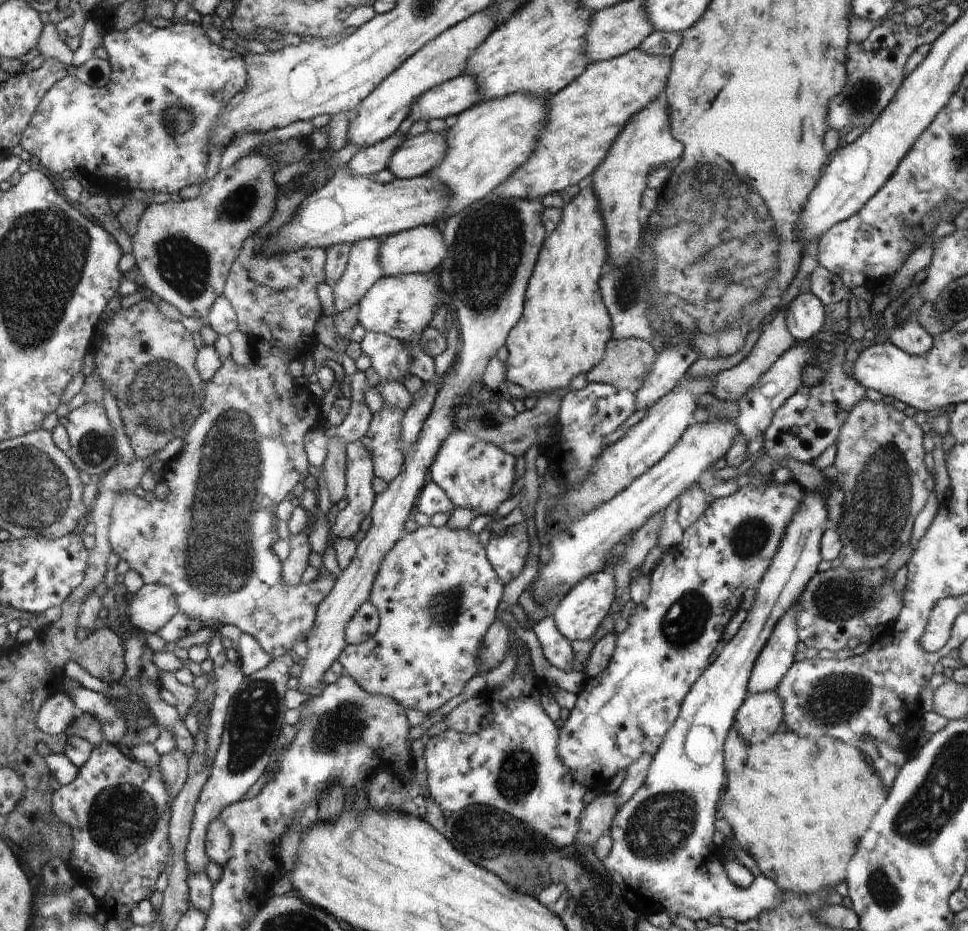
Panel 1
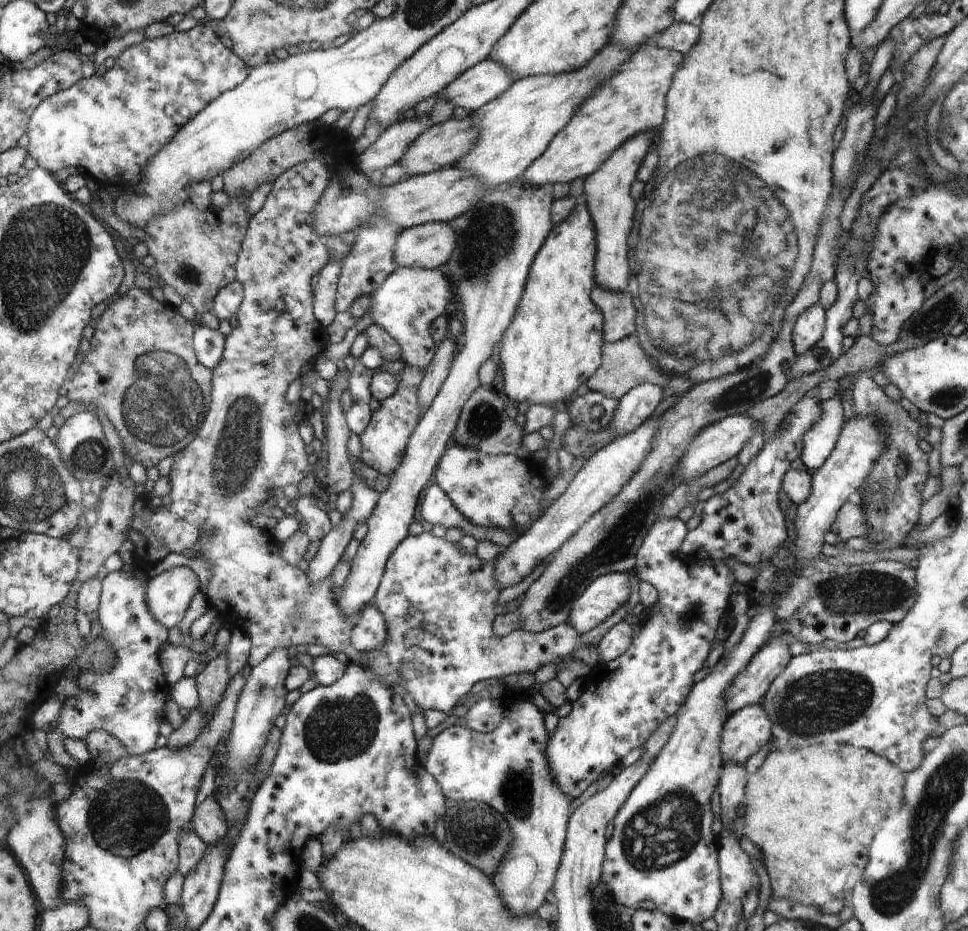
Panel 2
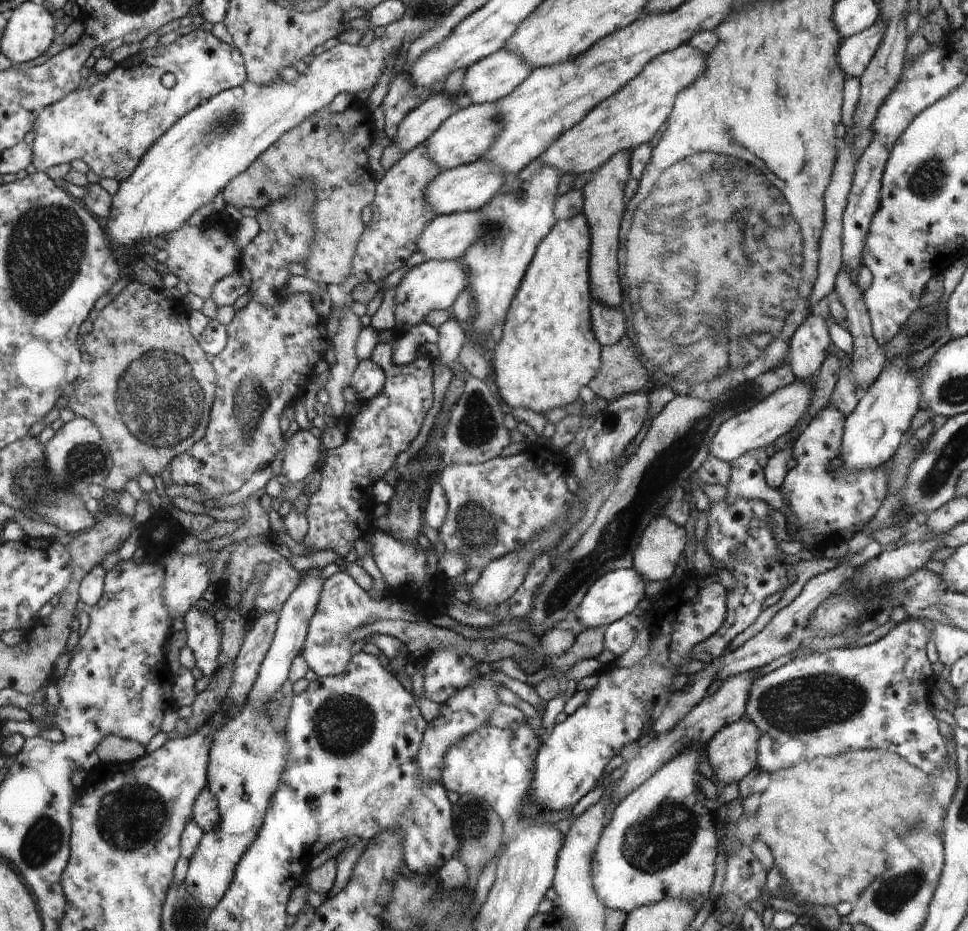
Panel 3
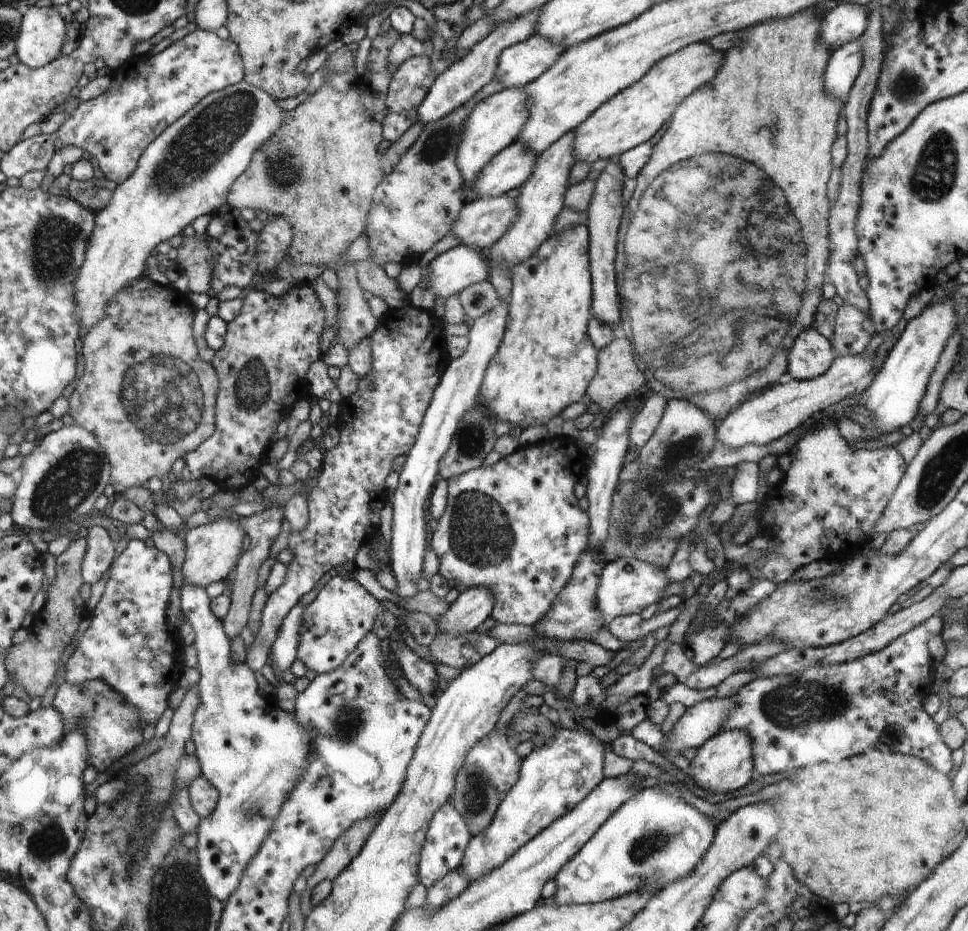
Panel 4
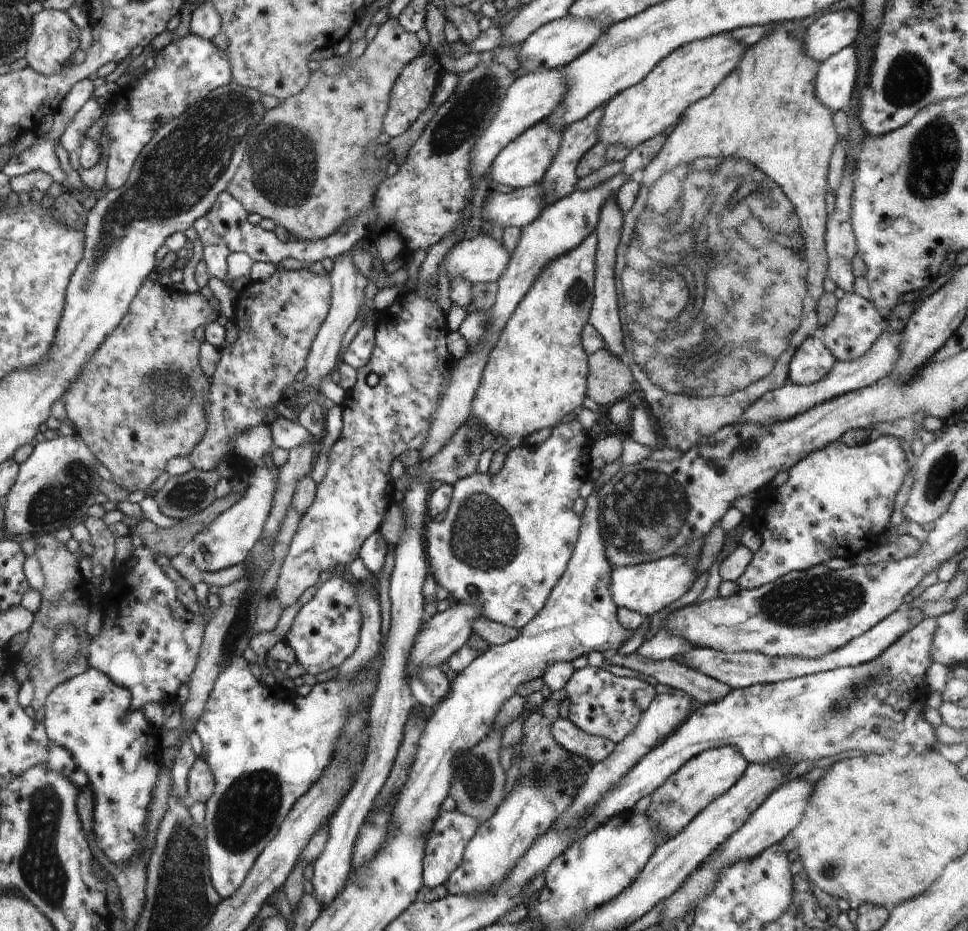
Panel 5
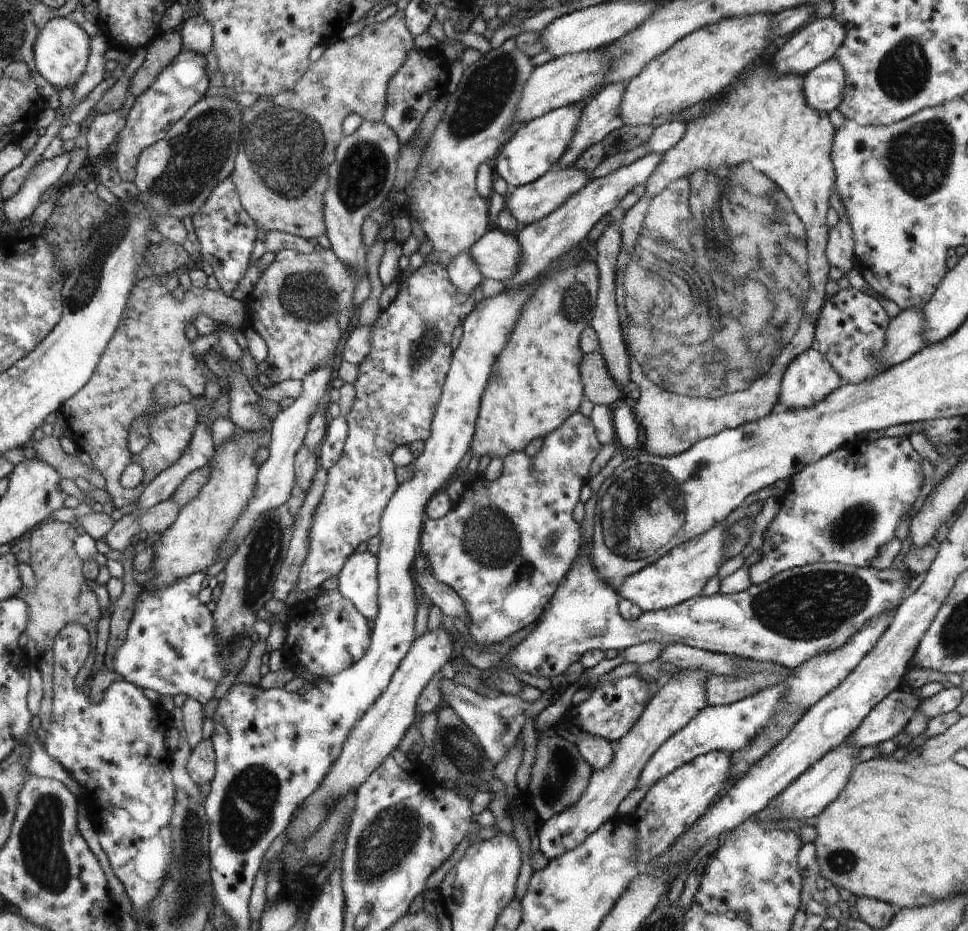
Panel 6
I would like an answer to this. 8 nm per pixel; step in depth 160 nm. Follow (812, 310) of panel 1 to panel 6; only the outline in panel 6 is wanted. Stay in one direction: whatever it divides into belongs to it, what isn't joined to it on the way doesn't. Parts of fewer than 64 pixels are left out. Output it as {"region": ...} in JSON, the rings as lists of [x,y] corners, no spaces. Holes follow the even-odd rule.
{"region":[[[810,347],[804,353],[800,353],[784,371],[781,380],[779,402],[788,409],[807,409],[825,400],[830,393],[844,384],[841,375],[837,373],[828,359],[818,351],[816,347]]]}

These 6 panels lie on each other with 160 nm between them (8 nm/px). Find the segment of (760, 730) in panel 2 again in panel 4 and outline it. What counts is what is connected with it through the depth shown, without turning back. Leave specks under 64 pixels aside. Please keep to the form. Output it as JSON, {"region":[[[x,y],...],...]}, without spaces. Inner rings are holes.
{"region":[[[724,731],[710,737],[689,762],[689,774],[702,790],[736,792],[755,778],[753,742],[746,731]]]}

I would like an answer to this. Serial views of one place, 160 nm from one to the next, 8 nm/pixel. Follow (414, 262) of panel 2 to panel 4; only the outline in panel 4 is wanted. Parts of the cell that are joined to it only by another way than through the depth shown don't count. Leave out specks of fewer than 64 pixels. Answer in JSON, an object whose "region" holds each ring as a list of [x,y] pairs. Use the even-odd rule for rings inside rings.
{"region":[[[503,194],[497,197],[478,197],[472,202],[466,200],[460,214],[461,217],[458,217],[453,224],[452,234],[456,238],[460,238],[464,245],[485,252],[495,242],[500,241],[513,225],[513,222],[517,221],[519,208],[517,207],[517,198]]]}

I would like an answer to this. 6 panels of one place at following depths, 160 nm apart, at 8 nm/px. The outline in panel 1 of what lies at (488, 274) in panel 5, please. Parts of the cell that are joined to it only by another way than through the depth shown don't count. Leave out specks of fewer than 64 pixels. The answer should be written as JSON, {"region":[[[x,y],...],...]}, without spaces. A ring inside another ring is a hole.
{"region":[[[406,273],[384,276],[365,294],[359,304],[357,319],[366,332],[384,333],[405,343],[412,351],[410,372],[423,382],[442,382],[434,371],[434,358],[424,352],[420,344],[423,330],[429,326],[437,306],[442,304],[437,273]]]}

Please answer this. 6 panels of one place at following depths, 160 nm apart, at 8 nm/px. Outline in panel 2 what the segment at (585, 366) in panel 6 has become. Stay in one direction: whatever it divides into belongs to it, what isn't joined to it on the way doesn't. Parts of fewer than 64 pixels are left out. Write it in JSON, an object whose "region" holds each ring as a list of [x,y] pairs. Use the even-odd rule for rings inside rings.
{"region":[[[636,334],[624,338],[622,341],[605,342],[602,357],[604,358],[602,365],[587,382],[590,391],[600,392],[620,401],[630,390],[638,388],[638,384],[650,382],[650,384],[656,384],[663,389],[668,386],[669,375],[656,370],[650,364],[650,358],[640,348],[640,342],[638,342]]]}

